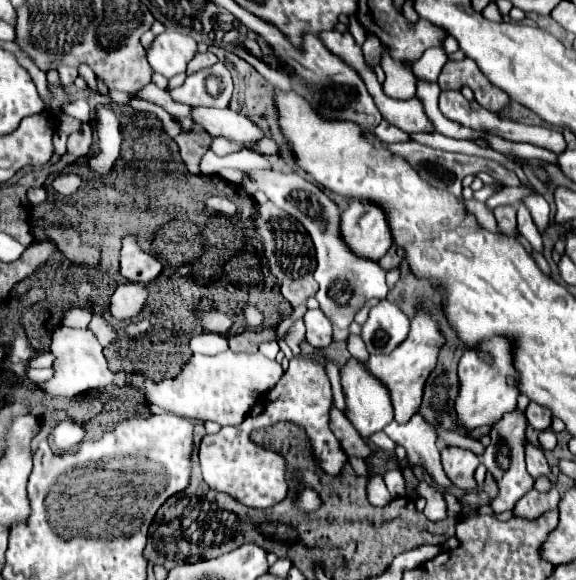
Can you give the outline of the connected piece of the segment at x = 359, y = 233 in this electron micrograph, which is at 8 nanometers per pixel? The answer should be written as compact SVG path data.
M352 200L342 212L342 236L358 256L370 260L380 260L394 242L386 214L370 200Z

